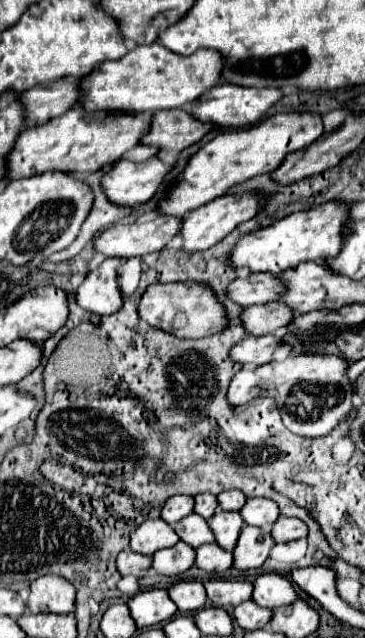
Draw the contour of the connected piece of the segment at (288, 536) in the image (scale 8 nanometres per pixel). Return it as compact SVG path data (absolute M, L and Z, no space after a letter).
M280 516L274 524L272 524L272 530L270 530L272 538L276 544L280 542L292 542L292 540L298 540L298 538L304 538L308 534L308 528L302 520L298 518L286 518L286 516Z

